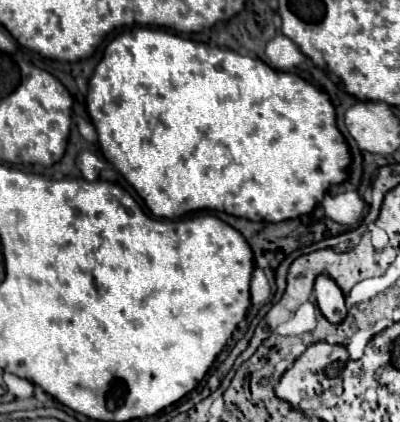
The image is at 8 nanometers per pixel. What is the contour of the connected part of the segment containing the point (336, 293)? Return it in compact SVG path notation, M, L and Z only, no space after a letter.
M321 273L315 279L315 299L317 305L321 309L321 313L331 321L331 323L341 323L347 315L347 307L345 307L345 295L341 291L341 287L327 275Z

